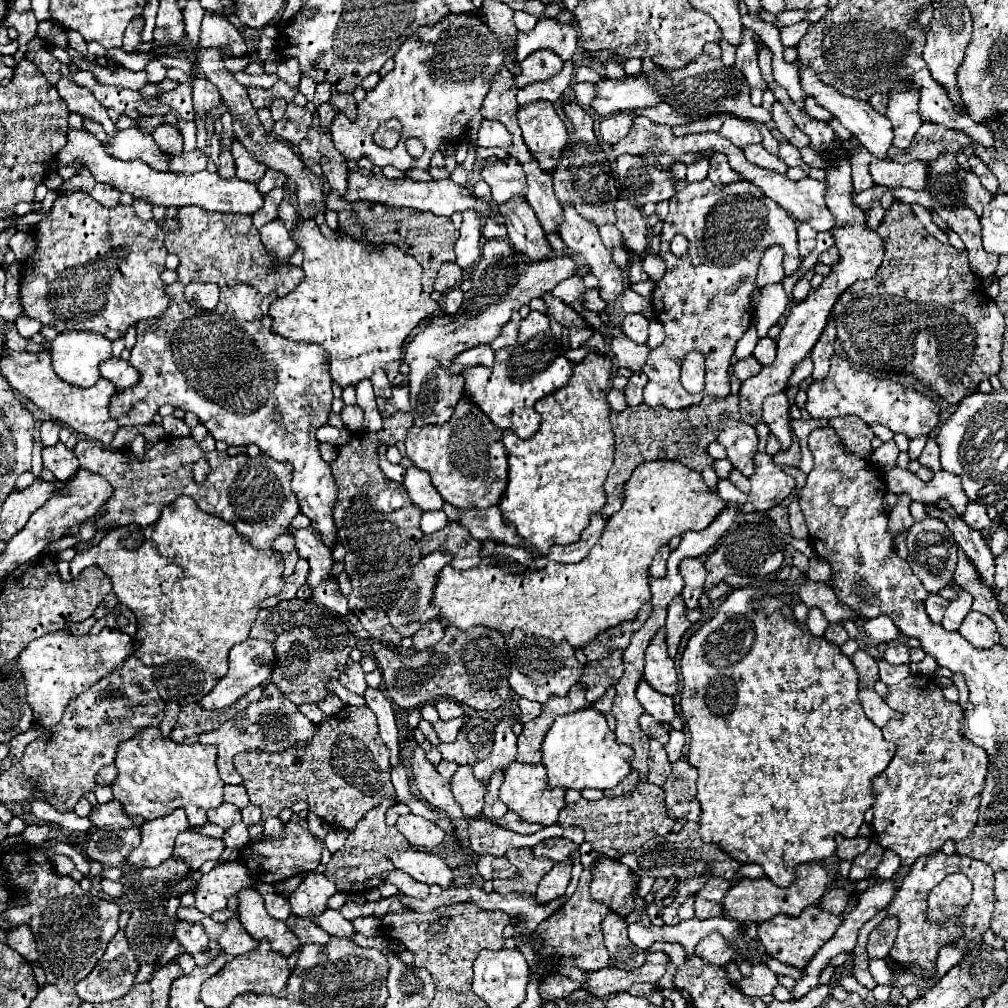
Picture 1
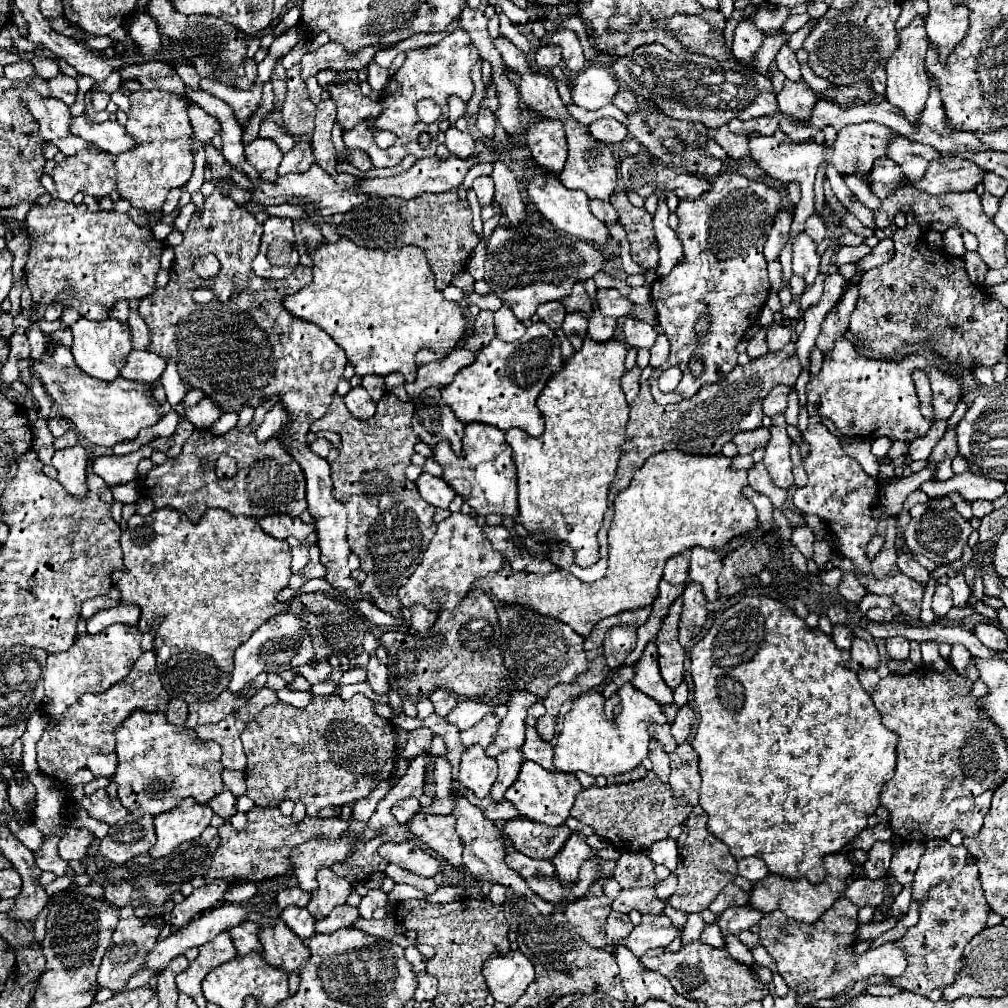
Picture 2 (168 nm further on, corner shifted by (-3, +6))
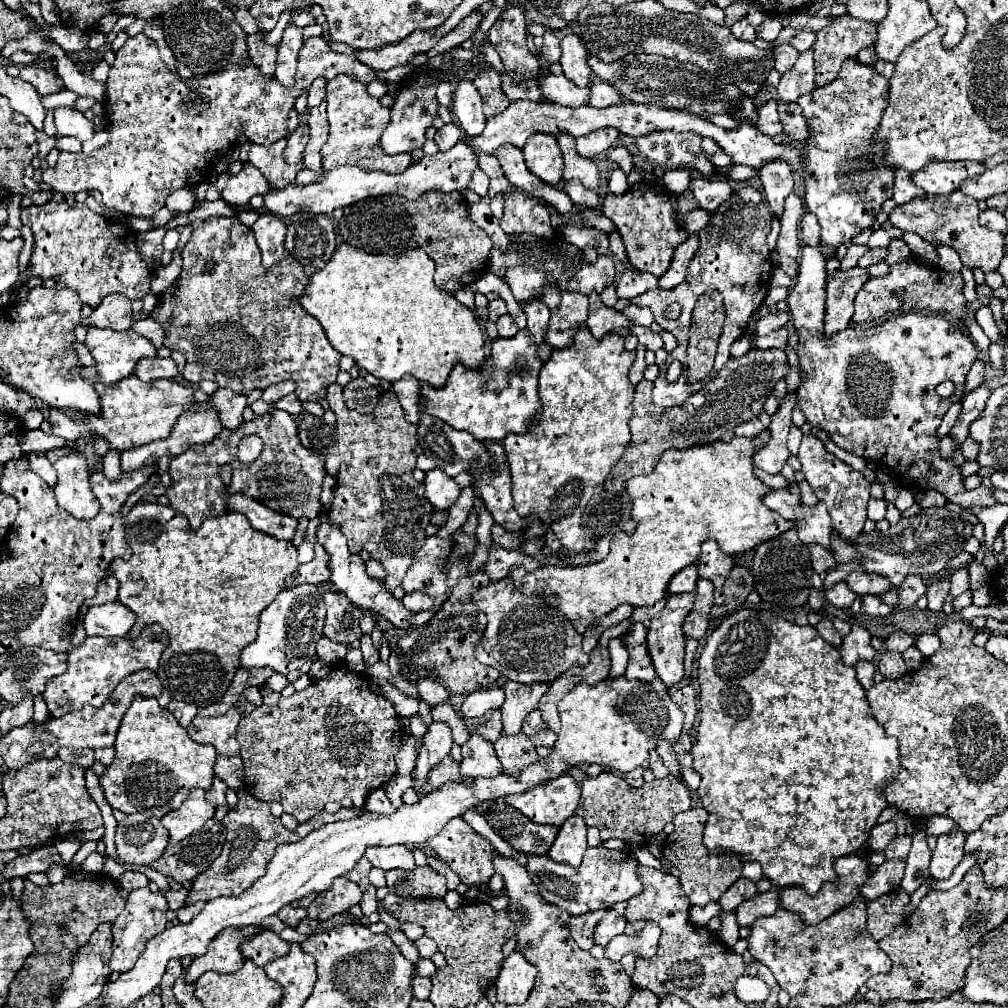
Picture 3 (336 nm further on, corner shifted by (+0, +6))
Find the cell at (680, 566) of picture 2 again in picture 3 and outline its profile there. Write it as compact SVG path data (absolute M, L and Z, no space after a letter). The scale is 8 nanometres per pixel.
M685 566L683 570L679 570L675 574L675 578L671 578L667 590L671 594L681 594L681 592L693 592L695 590L695 582L697 582L697 566Z

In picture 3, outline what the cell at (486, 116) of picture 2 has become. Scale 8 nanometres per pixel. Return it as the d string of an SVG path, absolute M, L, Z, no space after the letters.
M463 80L457 84L453 92L453 112L457 124L467 136L475 136L483 132L487 124L487 118L483 114L483 100L479 96L479 90L471 82Z

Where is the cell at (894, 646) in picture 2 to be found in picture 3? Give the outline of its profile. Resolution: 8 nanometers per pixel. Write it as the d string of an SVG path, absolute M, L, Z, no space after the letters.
M897 630L897 632L891 632L889 636L887 636L887 640L885 640L885 646L887 646L887 650L895 650L895 652L899 652L899 654L903 654L909 646L913 646L915 644L915 636L911 636L911 634L907 634L907 632L901 632L901 630Z

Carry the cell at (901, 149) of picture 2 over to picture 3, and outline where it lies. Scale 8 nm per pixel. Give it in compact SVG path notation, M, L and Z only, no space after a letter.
M931 158L931 162L911 174L911 180L927 194L949 194L959 190L965 178L975 176L983 170L985 168L979 162L941 162Z

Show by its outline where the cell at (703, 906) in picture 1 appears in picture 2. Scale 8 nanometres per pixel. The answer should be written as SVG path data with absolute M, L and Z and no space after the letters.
M730 882L720 894L718 894L718 898L710 904L710 912L714 912L714 914L722 914L726 908L730 908L730 906L742 906L742 904L746 904L748 902L748 892L744 892L740 886L736 886L734 882Z

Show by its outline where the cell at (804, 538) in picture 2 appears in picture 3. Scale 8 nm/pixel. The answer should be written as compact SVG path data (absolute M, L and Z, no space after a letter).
M809 544L809 552L811 552L811 566L817 574L825 572L825 570L831 570L837 566L835 558L829 554L827 548L819 546L819 544Z

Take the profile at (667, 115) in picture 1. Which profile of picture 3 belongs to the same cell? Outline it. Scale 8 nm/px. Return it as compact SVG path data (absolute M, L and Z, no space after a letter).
M603 80L593 82L593 96L591 96L591 102L589 102L591 106L607 108L611 104L619 104L619 100L623 100L623 96L613 86L609 86Z

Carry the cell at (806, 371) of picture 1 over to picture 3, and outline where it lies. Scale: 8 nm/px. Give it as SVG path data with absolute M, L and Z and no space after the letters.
M751 348L747 354L739 358L729 358L727 366L719 370L715 378L711 378L703 390L693 394L683 406L663 410L651 402L653 382L641 380L635 386L633 398L633 416L629 420L631 426L631 442L625 448L619 462L611 468L609 478L605 480L607 492L621 492L623 482L635 474L647 474L653 470L655 460L667 448L689 448L717 442L725 432L733 432L739 424L749 422L759 416L763 410L765 398L773 392L775 384L789 374L789 362L785 350L779 348Z

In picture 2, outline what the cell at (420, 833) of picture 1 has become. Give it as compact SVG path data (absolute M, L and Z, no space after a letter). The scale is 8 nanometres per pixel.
M416 814L410 822L410 832L416 840L432 848L438 856L442 856L454 868L464 868L462 840L456 832L454 816Z

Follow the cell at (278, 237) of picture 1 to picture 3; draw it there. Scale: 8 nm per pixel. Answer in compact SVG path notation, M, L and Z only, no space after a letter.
M261 214L259 220L251 228L253 228L257 244L261 248L261 262L263 262L265 270L269 270L273 264L277 264L289 256L287 248L283 246L287 226L279 216Z

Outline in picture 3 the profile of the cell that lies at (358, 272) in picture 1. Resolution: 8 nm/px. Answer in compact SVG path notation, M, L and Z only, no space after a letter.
M341 244L325 268L311 276L297 302L319 320L337 352L351 356L357 366L365 368L375 378L393 382L411 374L433 388L441 388L457 362L471 368L479 368L485 362L485 340L475 312L457 302L445 290L439 290L433 282L433 274L433 260L419 248L407 250L407 254L401 256L385 256L367 254L359 248L351 248L349 244Z

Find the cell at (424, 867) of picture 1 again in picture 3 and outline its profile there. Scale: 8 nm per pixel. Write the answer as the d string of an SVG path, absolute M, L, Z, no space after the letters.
M391 846L391 848L367 848L365 856L375 868L381 870L393 870L393 868L403 868L403 870L413 870L415 860L413 852L407 846Z

